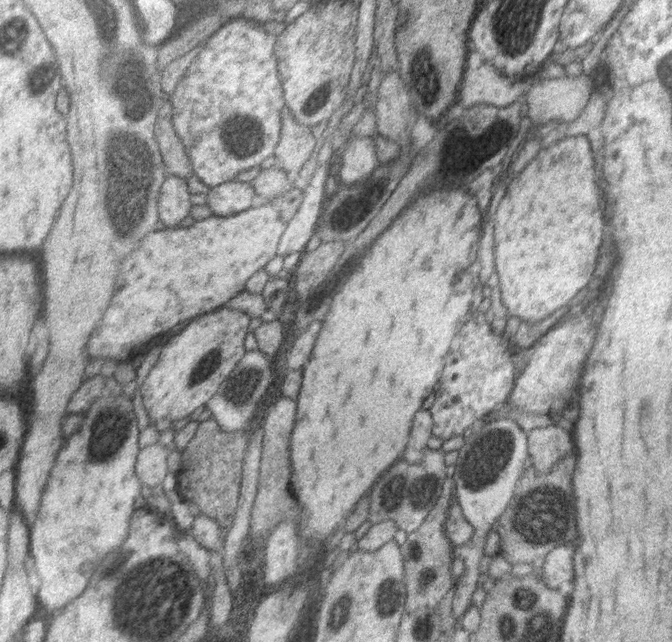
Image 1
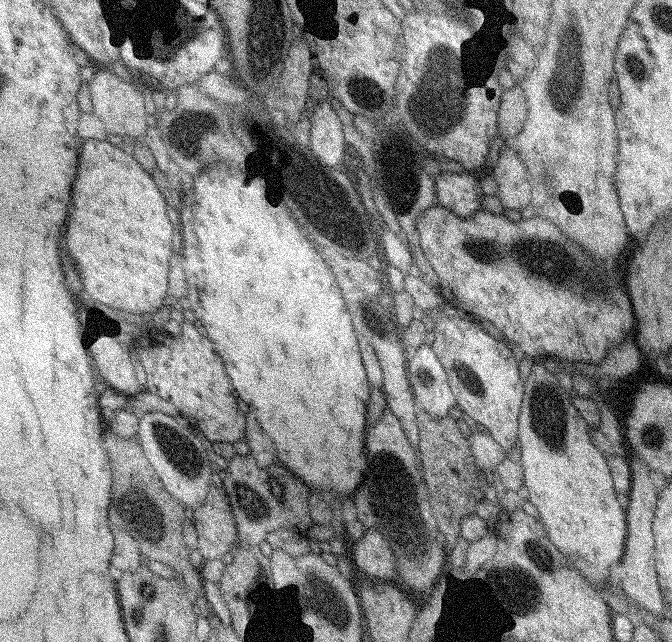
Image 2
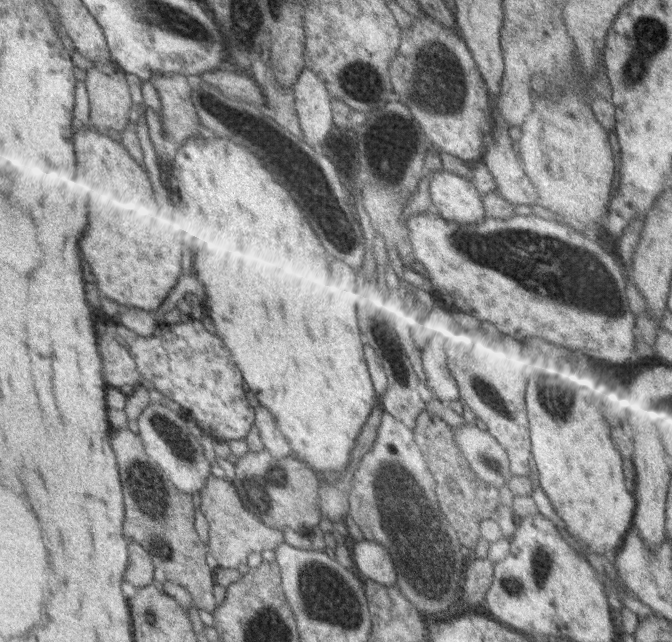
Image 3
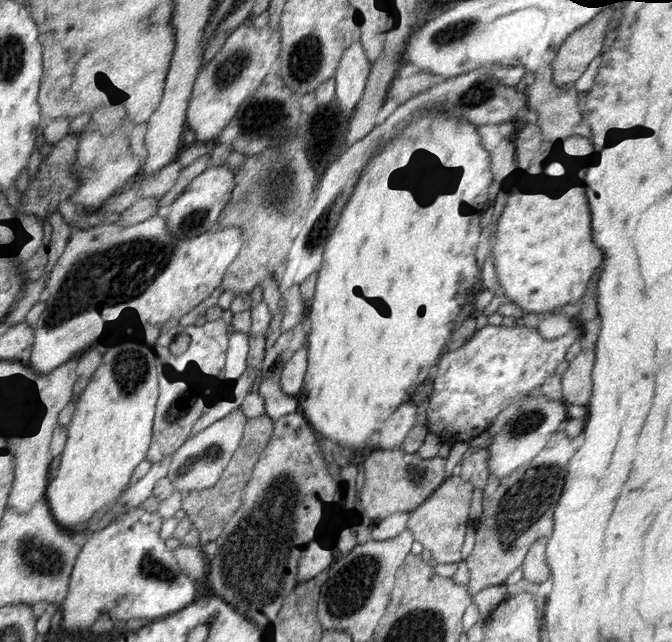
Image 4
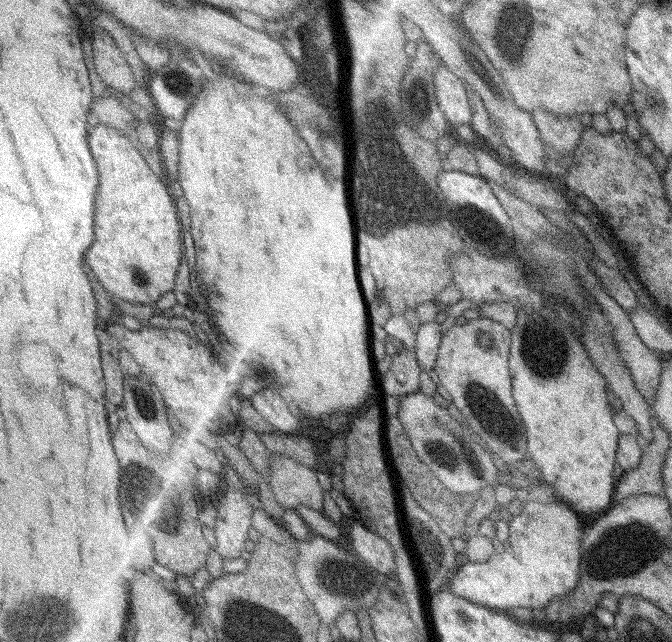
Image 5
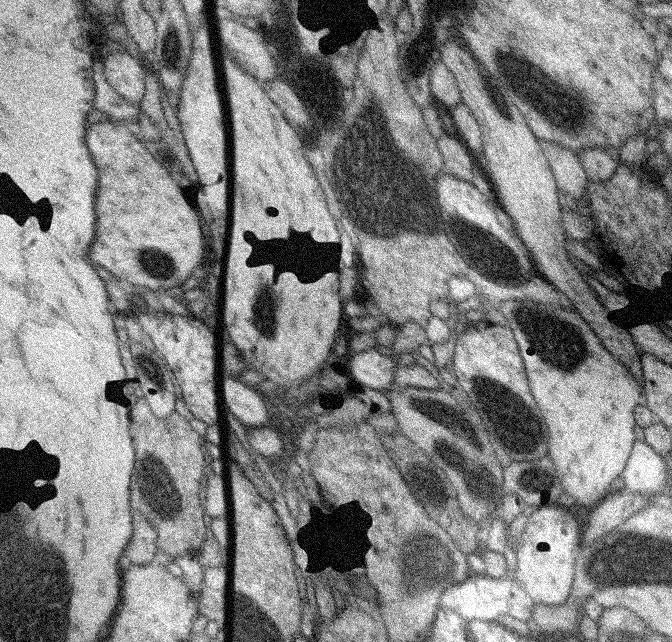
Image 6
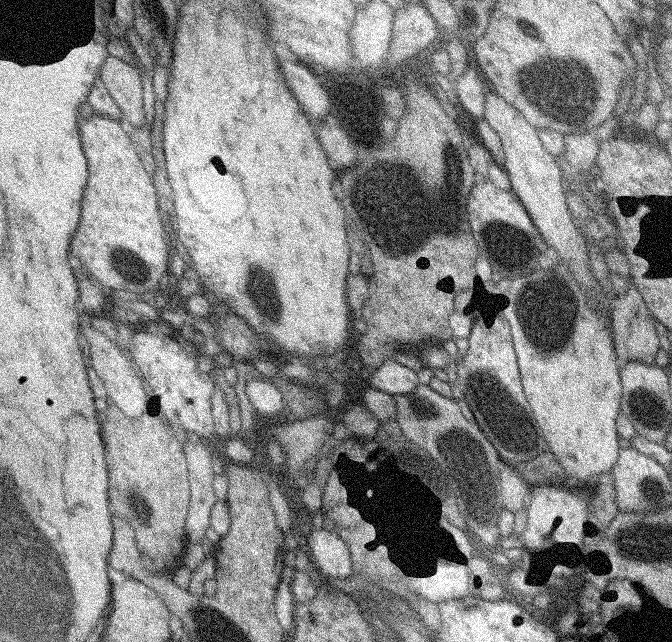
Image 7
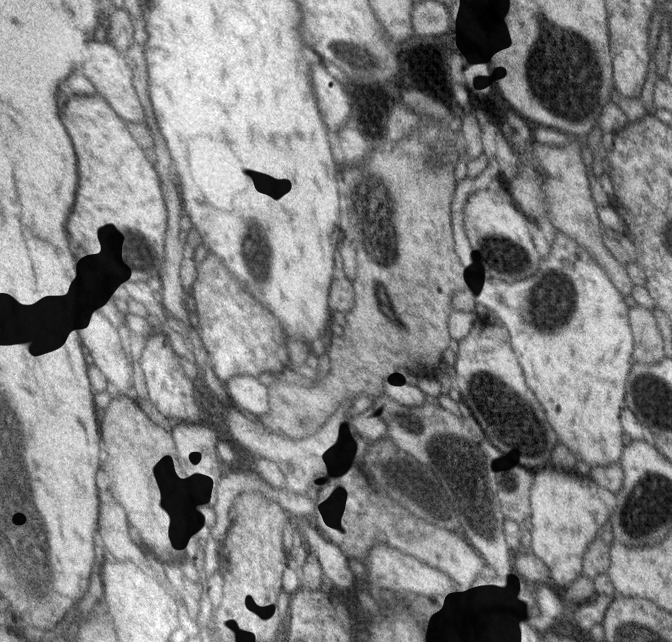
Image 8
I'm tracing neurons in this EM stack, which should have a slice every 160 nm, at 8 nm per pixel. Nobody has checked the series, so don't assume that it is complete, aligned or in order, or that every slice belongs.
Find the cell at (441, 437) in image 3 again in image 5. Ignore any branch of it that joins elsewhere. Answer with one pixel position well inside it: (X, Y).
(451, 511)

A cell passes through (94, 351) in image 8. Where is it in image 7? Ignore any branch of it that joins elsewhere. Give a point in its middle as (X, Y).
(125, 390)

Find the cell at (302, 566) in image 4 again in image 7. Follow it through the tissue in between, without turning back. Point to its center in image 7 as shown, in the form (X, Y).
(330, 555)

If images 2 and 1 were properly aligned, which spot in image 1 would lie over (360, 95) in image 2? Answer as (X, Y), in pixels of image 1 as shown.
(312, 110)

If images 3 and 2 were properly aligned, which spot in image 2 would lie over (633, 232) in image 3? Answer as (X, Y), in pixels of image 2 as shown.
(640, 226)

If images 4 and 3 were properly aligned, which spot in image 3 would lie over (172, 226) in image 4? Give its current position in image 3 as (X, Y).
(491, 224)

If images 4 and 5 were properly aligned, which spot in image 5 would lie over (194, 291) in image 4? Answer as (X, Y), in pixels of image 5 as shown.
(468, 288)

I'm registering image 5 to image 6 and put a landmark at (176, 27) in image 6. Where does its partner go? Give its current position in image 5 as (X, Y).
(172, 35)

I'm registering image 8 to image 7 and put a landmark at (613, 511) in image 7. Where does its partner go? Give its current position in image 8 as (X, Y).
(619, 520)

